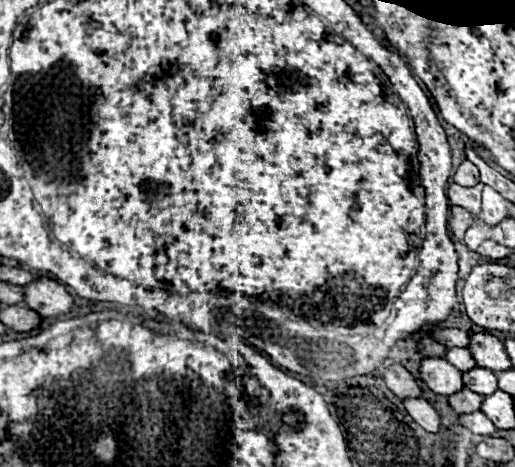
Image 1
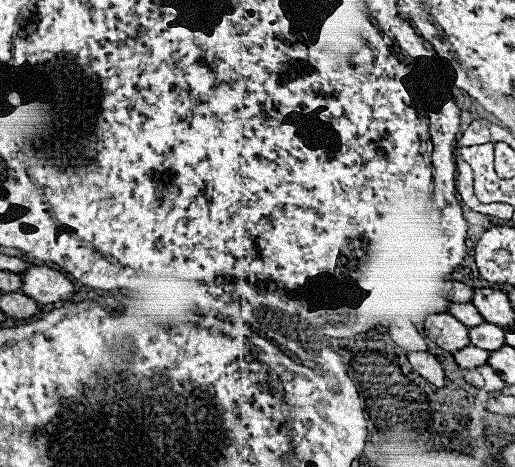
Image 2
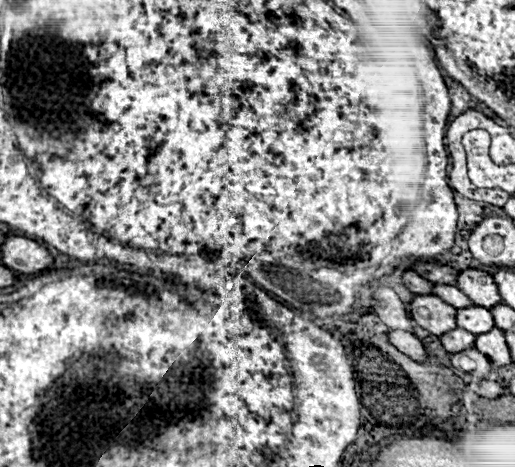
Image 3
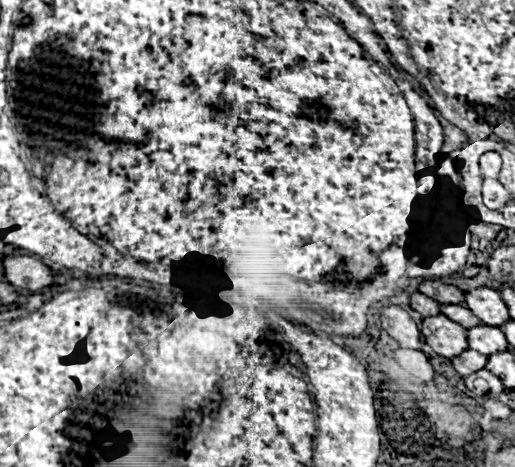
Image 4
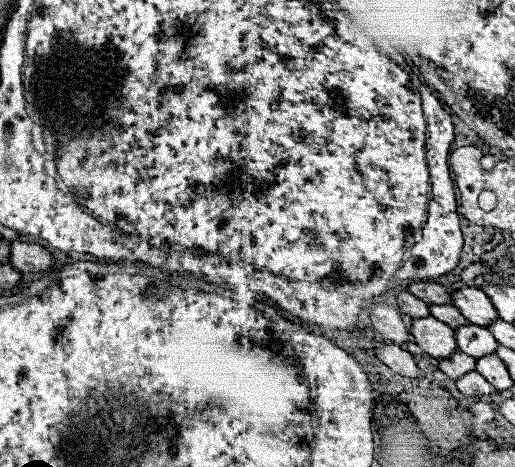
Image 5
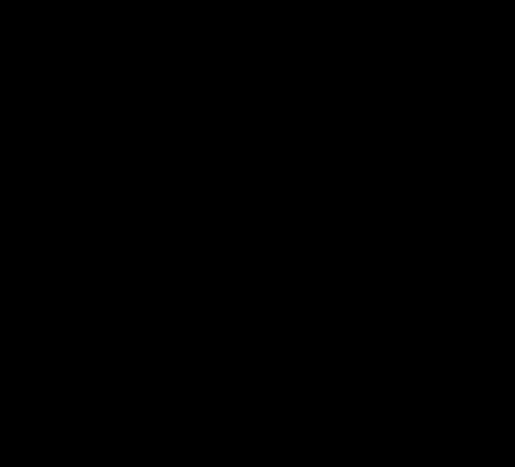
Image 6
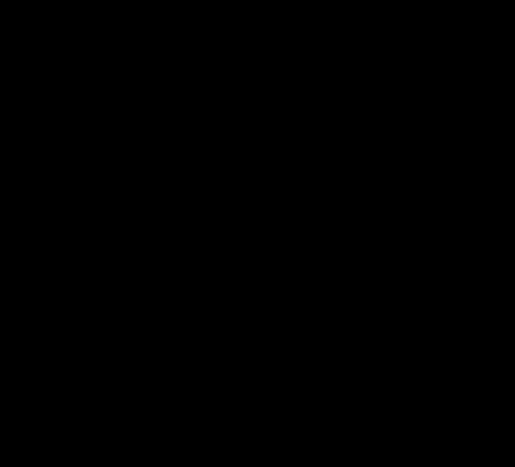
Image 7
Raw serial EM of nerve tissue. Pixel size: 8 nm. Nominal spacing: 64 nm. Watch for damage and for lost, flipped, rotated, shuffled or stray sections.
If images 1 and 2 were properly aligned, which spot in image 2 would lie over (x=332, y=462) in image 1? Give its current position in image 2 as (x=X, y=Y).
(x=344, y=422)

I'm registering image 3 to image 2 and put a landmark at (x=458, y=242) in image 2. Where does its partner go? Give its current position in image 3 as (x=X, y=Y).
(x=450, y=227)

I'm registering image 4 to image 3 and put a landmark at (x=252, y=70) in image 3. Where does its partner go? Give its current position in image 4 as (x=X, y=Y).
(x=260, y=86)

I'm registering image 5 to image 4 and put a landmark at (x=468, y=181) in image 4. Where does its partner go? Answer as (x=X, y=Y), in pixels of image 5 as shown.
(x=464, y=185)

